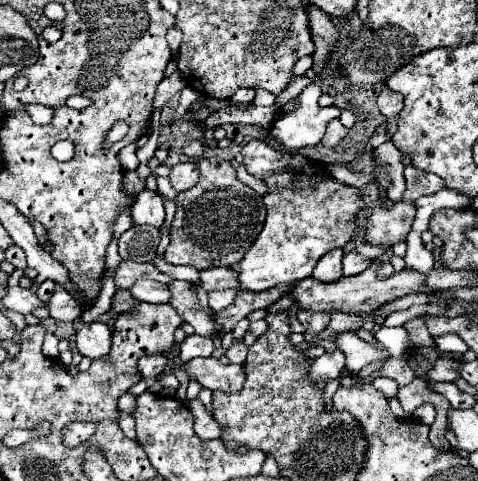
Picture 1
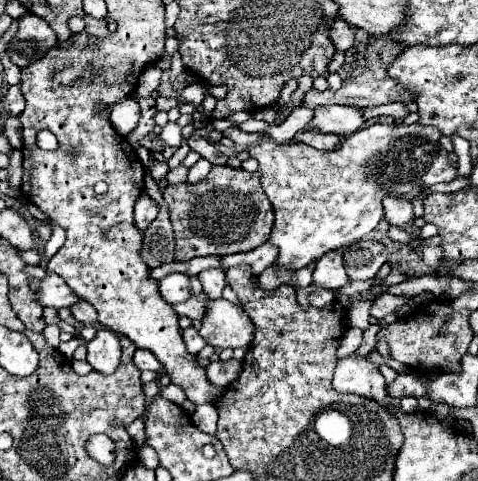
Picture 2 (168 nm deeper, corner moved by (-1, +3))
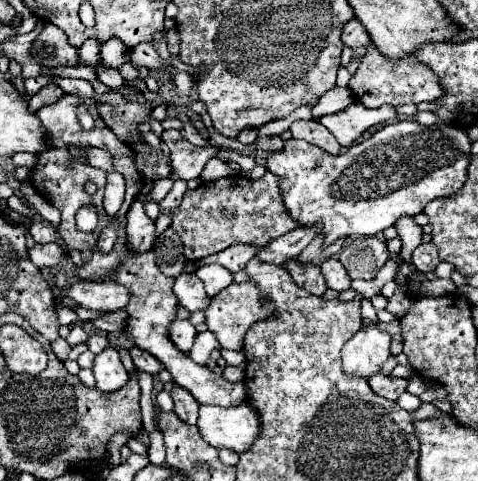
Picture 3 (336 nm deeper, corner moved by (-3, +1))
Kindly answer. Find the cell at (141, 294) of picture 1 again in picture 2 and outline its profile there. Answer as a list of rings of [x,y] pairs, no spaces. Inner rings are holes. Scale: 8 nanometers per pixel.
[[[171,273],[159,281],[159,293],[167,303],[181,303],[191,297],[189,293],[189,277]]]

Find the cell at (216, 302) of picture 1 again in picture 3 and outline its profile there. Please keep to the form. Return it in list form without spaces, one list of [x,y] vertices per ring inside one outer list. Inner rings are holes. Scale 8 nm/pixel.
[[[203,265],[195,271],[195,275],[205,283],[205,289],[211,297],[215,297],[219,291],[233,283],[233,273],[221,265]]]

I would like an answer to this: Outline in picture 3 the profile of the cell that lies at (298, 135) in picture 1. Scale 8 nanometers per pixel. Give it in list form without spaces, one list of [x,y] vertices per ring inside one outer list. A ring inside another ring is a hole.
[[[355,101],[339,113],[323,115],[319,121],[335,135],[343,147],[351,147],[369,127],[383,125],[397,119],[397,111],[391,105],[369,109],[363,103]]]

